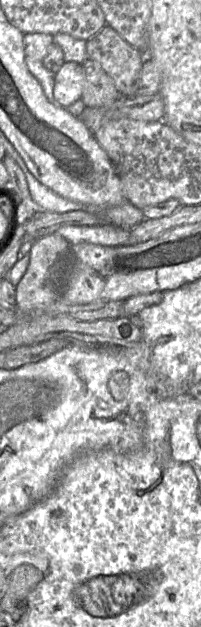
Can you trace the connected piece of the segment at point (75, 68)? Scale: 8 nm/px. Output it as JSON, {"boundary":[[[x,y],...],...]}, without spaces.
{"boundary":[[[65,62],[54,75],[54,100],[63,108],[67,108],[82,99],[85,83],[83,64]]]}

